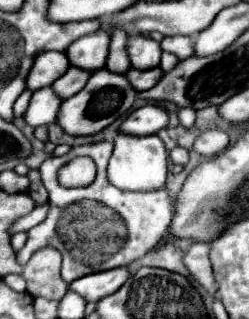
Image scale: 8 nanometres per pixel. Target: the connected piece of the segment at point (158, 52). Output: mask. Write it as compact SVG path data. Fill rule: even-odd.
M132 35L128 39L128 55L134 69L150 69L150 67L158 67L162 57L162 47L158 41L150 37Z

